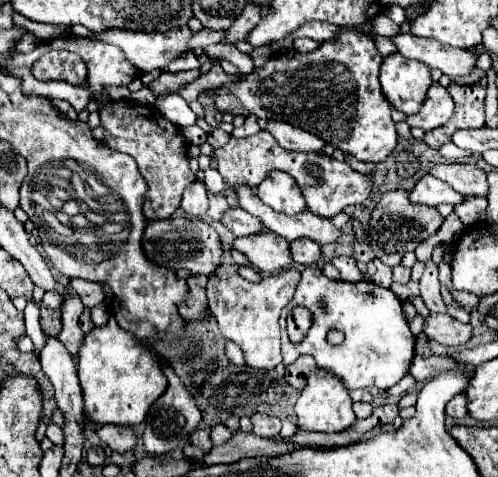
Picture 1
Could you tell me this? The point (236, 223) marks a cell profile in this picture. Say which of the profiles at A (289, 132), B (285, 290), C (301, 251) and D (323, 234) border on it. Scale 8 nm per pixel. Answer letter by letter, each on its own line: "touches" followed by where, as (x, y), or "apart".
A: apart
B: apart
C: apart
D: touches (255, 216)

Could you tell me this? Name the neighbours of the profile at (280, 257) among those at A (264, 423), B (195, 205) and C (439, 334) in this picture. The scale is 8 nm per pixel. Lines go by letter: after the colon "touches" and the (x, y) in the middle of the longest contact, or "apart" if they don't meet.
A: apart
B: apart
C: apart

